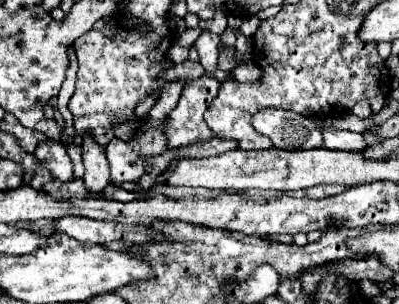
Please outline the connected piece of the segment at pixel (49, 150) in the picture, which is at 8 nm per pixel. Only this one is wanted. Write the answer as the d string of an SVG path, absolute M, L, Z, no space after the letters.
M43 142L37 150L35 156L47 166L51 176L59 182L71 182L73 180L73 168L71 160L67 156L67 150L63 148L61 142Z

